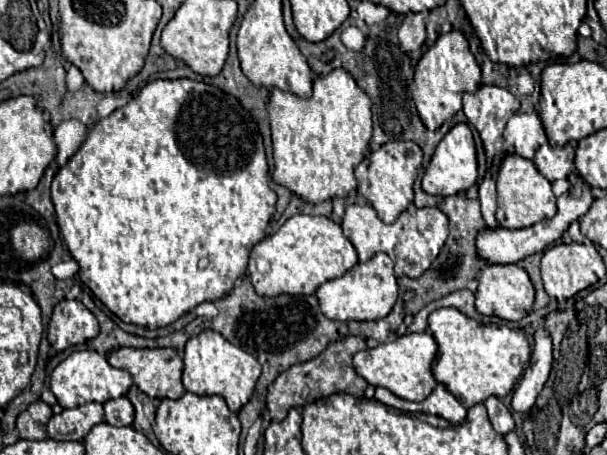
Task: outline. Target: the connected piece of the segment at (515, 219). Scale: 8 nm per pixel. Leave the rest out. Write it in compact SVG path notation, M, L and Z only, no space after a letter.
M508 154L500 164L496 186L498 186L496 218L502 228L510 228L510 230L526 228L546 218L552 218L556 214L556 196L552 192L552 184L536 170L532 160L520 158L516 154Z

